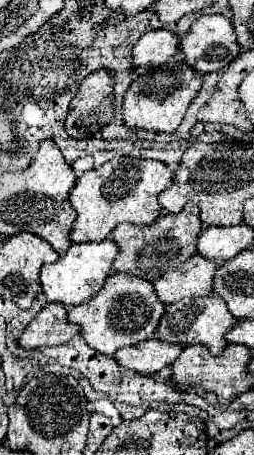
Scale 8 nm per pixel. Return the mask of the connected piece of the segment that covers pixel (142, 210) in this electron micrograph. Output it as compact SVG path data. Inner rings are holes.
M118 156L104 162L100 168L84 172L74 190L70 192L70 202L76 210L76 220L72 226L72 242L104 240L120 222L132 224L152 224L162 208L158 204L158 194L168 188L174 180L174 172L160 160L140 160L132 156Z

